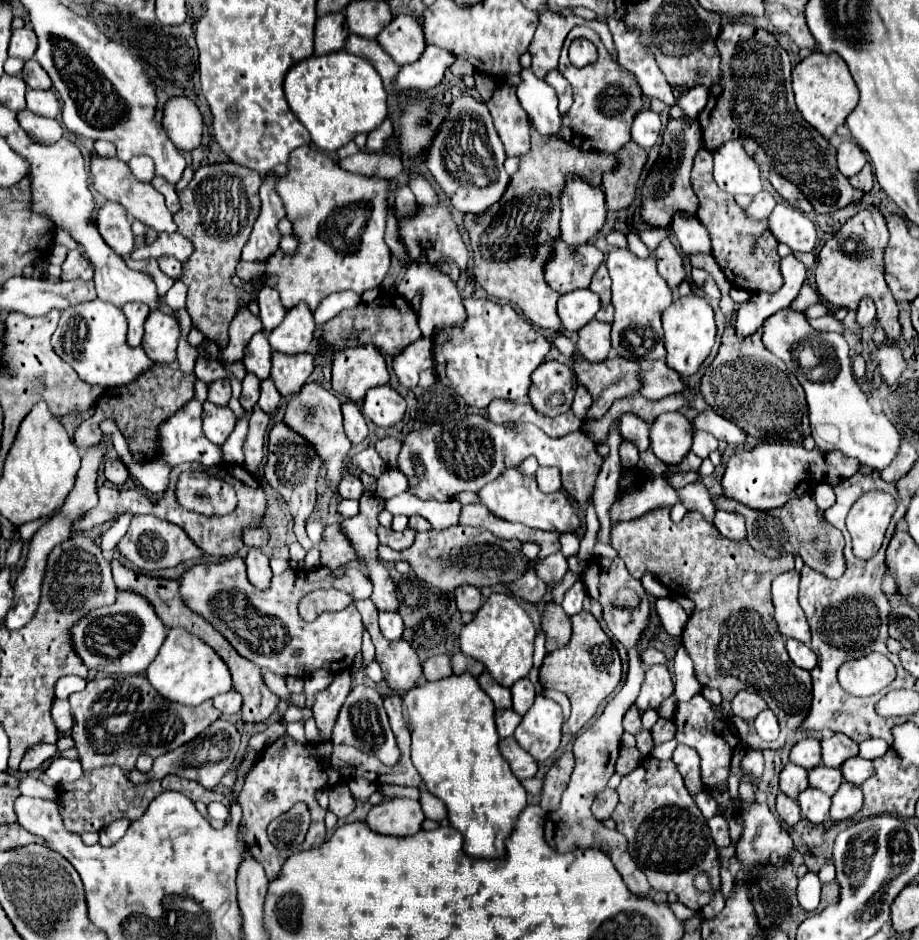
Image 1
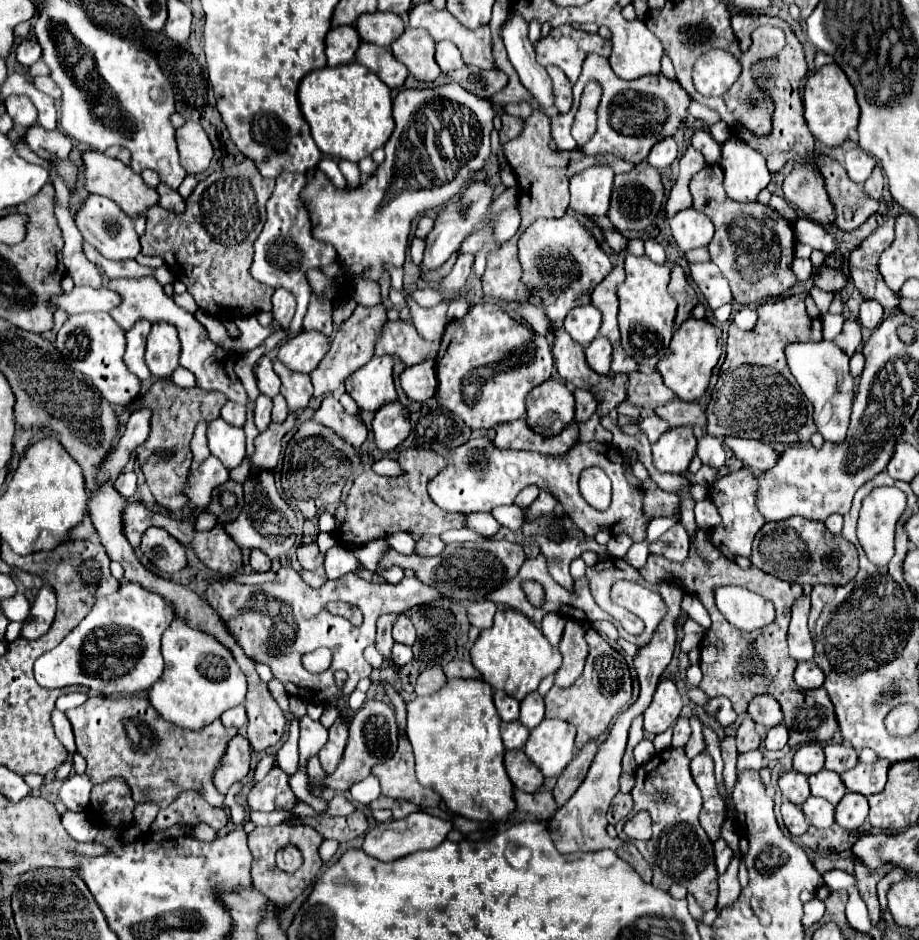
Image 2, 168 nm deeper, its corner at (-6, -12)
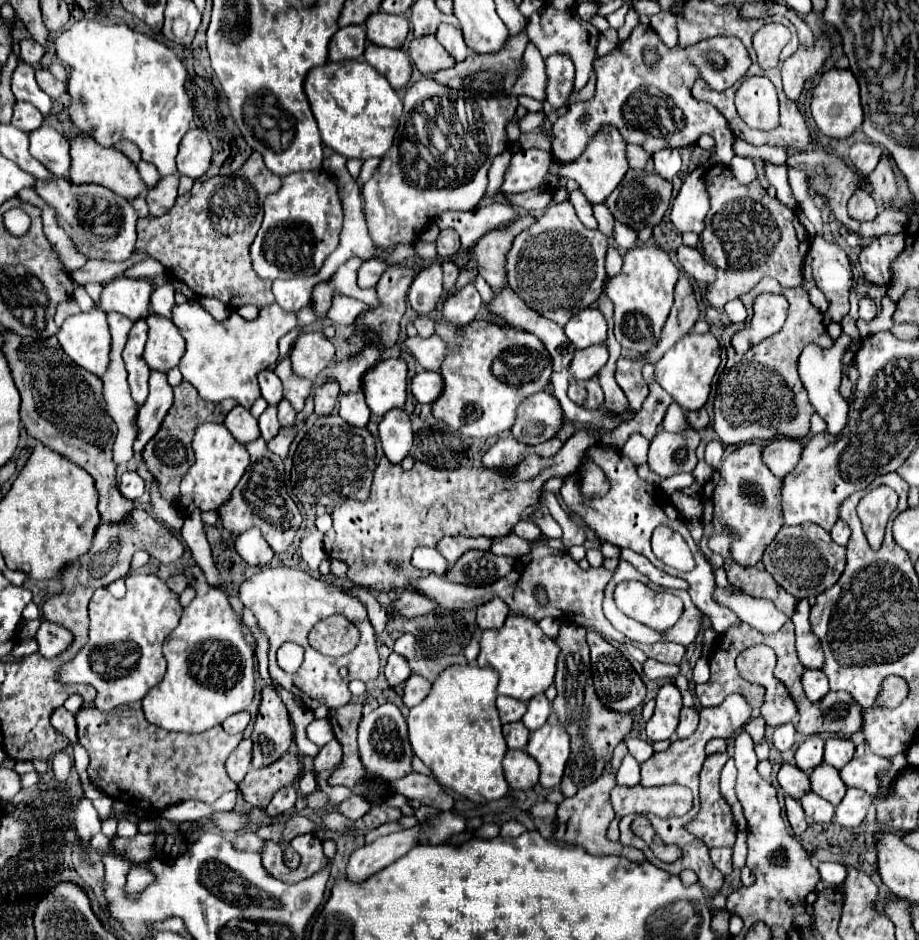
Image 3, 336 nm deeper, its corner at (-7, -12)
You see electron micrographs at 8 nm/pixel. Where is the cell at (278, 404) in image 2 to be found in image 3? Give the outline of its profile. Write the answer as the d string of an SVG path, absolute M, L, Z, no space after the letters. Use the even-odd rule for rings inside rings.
M285 399L279 403L279 423L283 425L283 427L289 427L289 425L293 425L293 421L295 421L295 409L291 407L291 403L287 403Z

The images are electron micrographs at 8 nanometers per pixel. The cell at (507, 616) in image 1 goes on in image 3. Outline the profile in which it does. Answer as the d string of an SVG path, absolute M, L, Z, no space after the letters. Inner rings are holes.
M493 599L477 607L477 625L481 629L487 629L483 631L479 641L481 651L477 663L479 667L495 667L499 671L499 685L497 685L499 695L509 695L519 701L529 701L531 697L545 693L545 689L553 683L559 647L551 637L547 637L539 629L537 621L531 621L525 615L509 615L509 617L507 615L509 607L501 599Z

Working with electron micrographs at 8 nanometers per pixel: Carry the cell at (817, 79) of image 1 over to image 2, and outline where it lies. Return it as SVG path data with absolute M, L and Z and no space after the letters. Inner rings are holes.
M828 63L820 67L814 75L806 79L806 85L802 89L802 105L804 105L804 119L810 133L826 147L842 145L848 137L848 131L856 129L858 125L860 107L856 101L854 87L850 85L846 73L836 63Z

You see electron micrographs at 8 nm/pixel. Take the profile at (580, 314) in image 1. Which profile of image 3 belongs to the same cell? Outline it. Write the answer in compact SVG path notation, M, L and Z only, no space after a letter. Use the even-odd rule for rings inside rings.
M583 309L565 325L565 335L577 349L607 341L607 321L599 309Z

